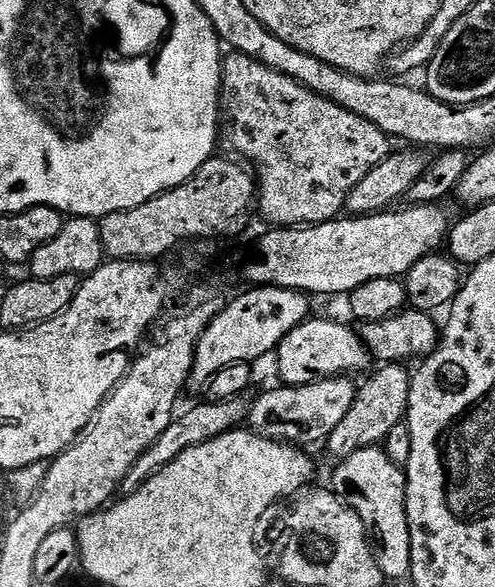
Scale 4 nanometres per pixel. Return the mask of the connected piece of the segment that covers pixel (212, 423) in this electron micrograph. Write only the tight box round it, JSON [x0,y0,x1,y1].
[123,396,251,494]

